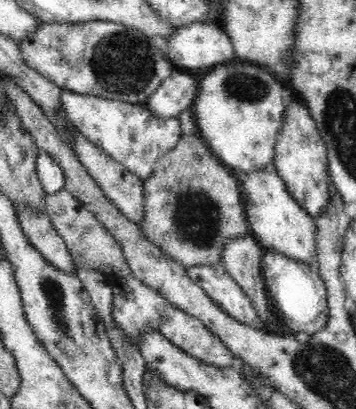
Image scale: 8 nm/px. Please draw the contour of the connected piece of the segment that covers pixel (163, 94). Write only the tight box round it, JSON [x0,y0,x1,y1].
[146,69,198,118]

